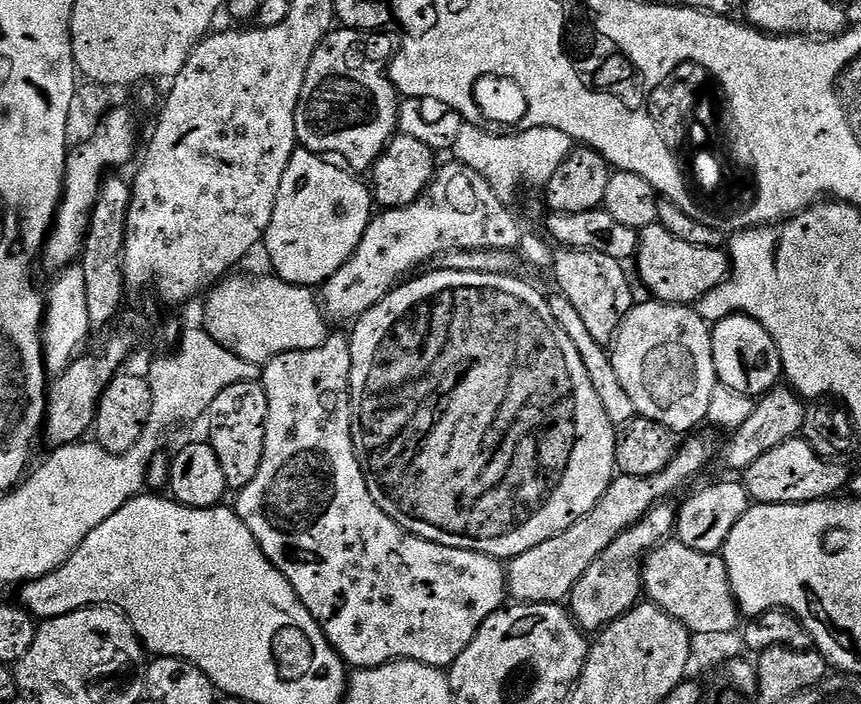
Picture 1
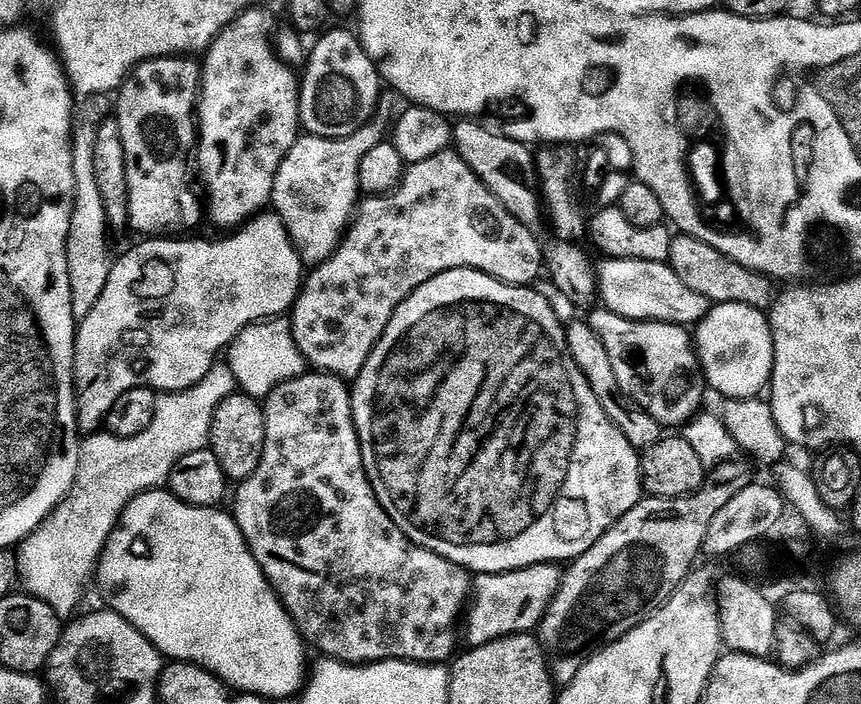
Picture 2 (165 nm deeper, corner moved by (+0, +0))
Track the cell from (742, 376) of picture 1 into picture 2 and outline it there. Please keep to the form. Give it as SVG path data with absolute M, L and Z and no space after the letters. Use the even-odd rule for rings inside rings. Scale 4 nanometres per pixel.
M718 304L694 332L694 343L707 387L729 400L750 400L769 387L774 362L774 342L769 317L745 304Z

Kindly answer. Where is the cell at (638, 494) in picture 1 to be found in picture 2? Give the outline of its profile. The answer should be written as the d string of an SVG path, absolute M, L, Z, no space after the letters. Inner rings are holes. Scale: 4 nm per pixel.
M555 563L551 564L535 564L534 566L530 566L529 568L519 568L518 570L514 570L513 572L494 572L491 574L484 574L479 577L479 580L475 583L474 586L474 601L471 603L470 612L472 608L472 614L467 615L466 624L468 620L468 644L471 647L477 648L478 646L482 646L486 642L490 642L491 640L497 640L502 636L513 636L515 634L528 634L533 631L532 627L539 625L541 621L544 619L544 614L548 610L549 604L552 603L552 599L556 597L556 591L560 589L560 582L562 579L562 572Z

